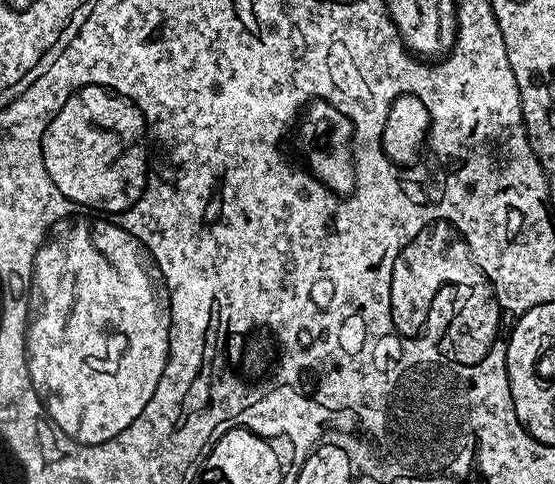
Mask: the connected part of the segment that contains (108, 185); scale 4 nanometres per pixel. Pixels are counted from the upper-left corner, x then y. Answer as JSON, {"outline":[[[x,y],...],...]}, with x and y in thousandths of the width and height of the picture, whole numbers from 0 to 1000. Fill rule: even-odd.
{"outline":[[[155,174],[139,182],[123,200],[117,236],[94,242],[79,267],[79,326],[86,364],[105,384],[108,399],[132,424],[146,421],[151,430],[175,430],[175,440],[204,442],[216,430],[227,430],[252,401],[261,397],[267,353],[267,289],[270,298],[270,264],[250,223],[232,219],[223,223],[225,209],[211,202],[196,184],[182,182],[178,174]]]}

